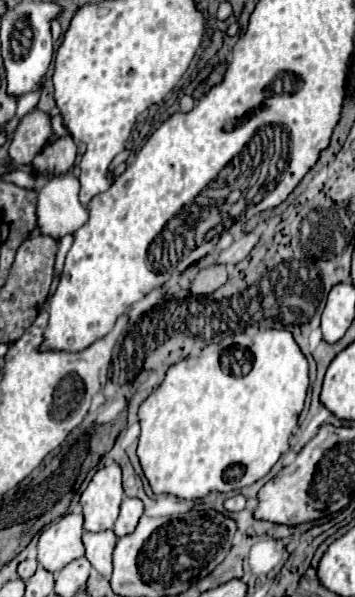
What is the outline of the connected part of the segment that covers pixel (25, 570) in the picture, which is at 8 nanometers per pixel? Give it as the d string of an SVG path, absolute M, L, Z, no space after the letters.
M28 557L26 561L22 561L20 565L18 565L18 575L20 575L20 579L28 579L28 577L32 577L34 575L34 571L36 571L36 567L38 567L38 561L36 561L36 557Z

